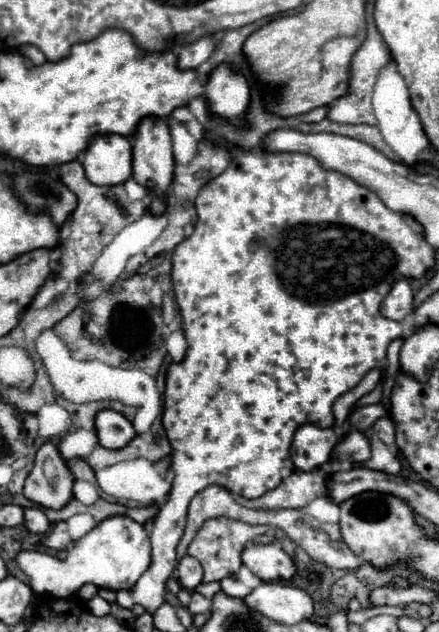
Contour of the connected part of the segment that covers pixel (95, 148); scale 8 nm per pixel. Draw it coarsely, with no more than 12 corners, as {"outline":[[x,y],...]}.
{"outline":[[92,138],[84,172],[98,186],[132,176],[132,142]]}

